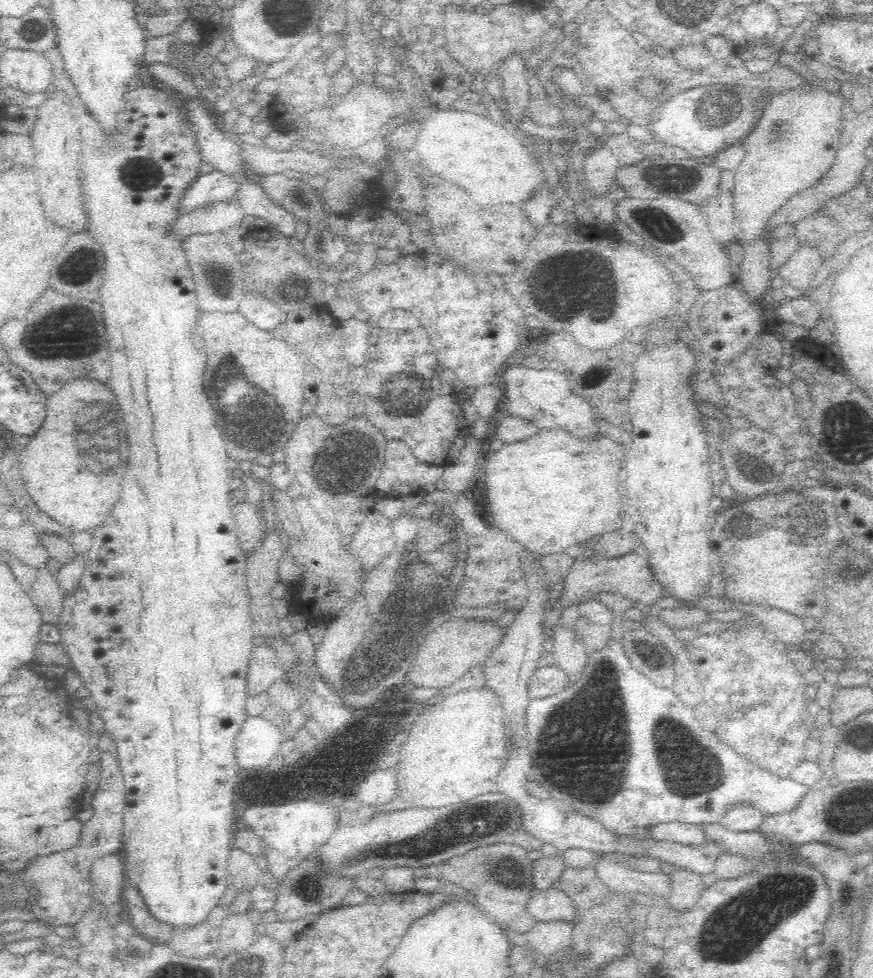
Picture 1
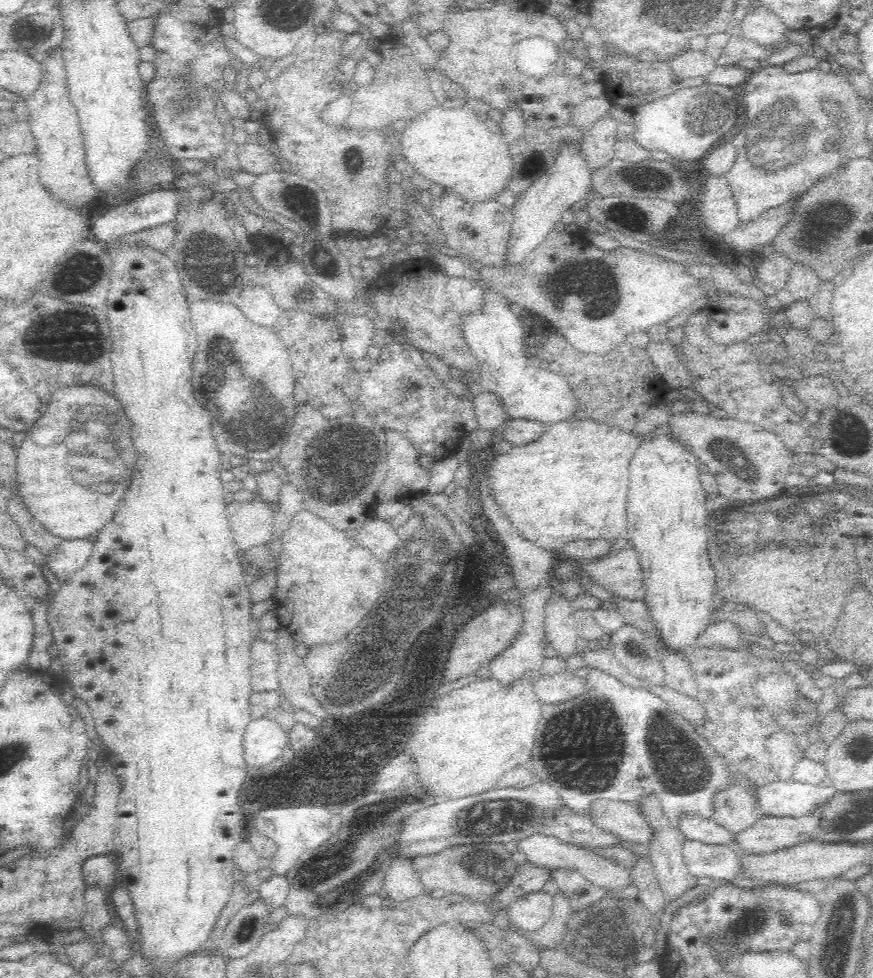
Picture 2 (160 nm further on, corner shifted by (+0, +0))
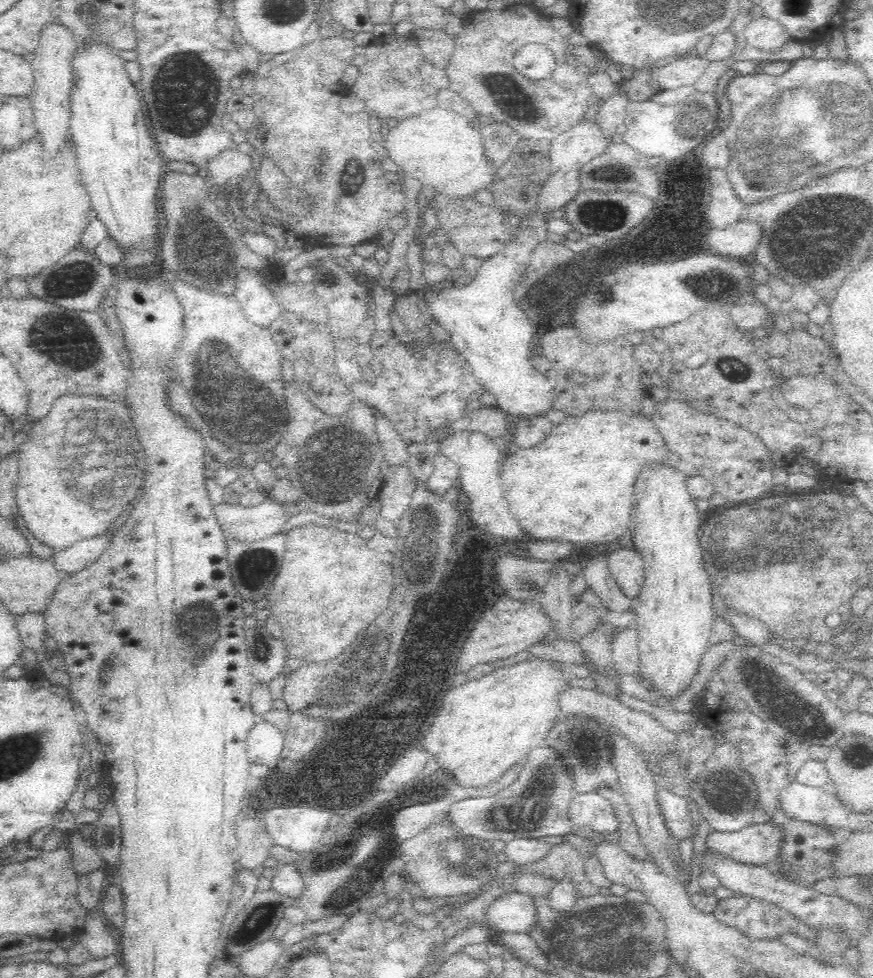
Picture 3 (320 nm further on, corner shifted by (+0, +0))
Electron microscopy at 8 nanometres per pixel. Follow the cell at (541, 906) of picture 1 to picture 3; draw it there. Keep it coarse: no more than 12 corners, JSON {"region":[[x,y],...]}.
{"region":[[514,891],[490,908],[493,932],[532,934],[538,897]]}

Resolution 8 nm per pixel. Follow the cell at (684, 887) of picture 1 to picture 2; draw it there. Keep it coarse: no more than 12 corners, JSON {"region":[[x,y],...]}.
{"region":[[644,807],[659,835],[644,852],[665,900],[676,904],[697,885],[680,851],[685,837]]}

